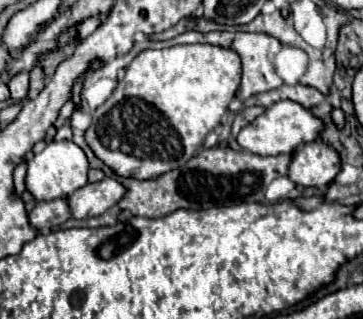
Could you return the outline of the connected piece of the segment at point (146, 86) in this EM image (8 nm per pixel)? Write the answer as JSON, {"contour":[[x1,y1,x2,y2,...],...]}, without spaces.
{"contour":[[183,44,163,50,143,50,125,70,113,94,93,112,93,122,85,140,107,166,119,176,155,178,157,174,181,168,205,136,221,122,241,82,241,60,235,50,213,44]]}

